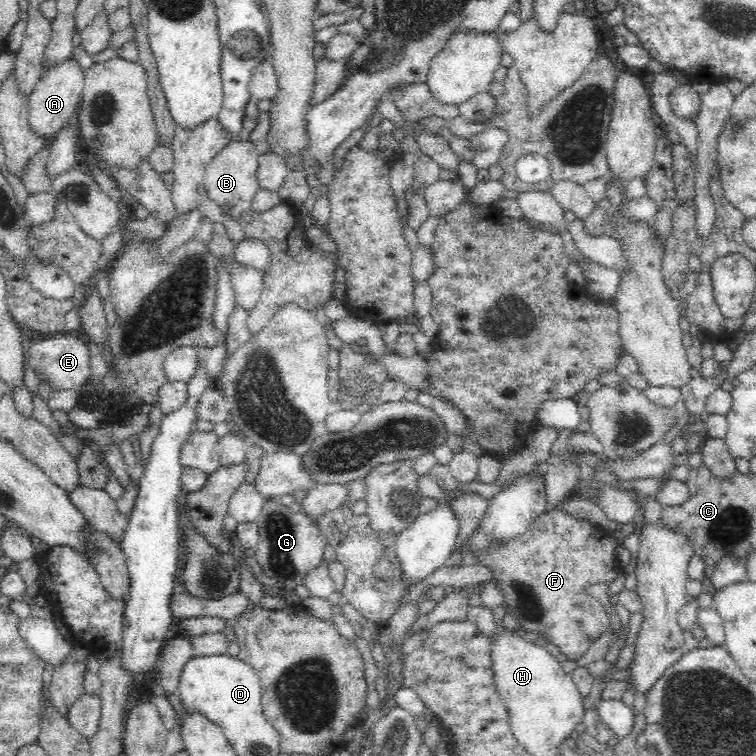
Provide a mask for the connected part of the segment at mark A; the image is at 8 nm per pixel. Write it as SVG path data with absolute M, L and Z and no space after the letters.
M68 58L47 70L28 95L30 108L28 120L31 128L39 136L51 141L52 138L75 116L85 85L85 70L74 58Z

